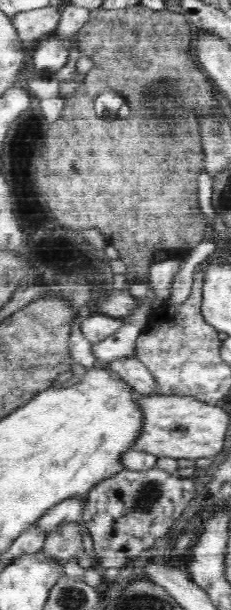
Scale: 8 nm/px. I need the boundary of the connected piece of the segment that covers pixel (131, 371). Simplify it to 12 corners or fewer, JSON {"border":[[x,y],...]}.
{"border":[[136,358],[108,364],[138,397],[162,395],[154,374]]}

